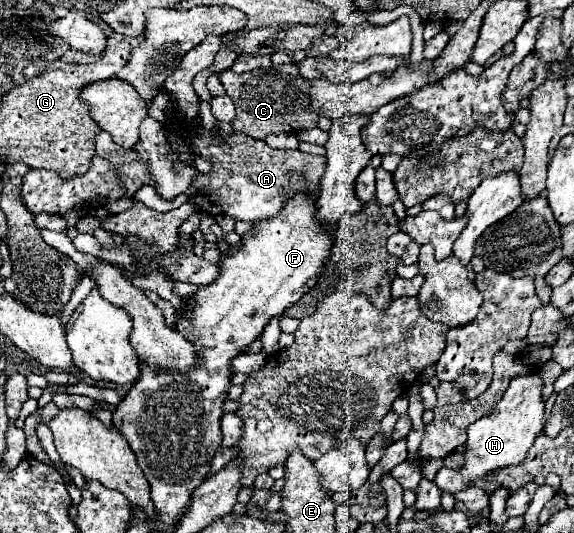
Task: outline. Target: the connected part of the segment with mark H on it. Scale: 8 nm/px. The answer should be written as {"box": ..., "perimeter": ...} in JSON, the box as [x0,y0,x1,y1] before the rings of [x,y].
{"box":[435,374,545,494],"perimeter":[[[539,374],[513,378],[503,398],[495,404],[495,408],[469,426],[467,444],[463,452],[465,456],[463,466],[459,470],[441,468],[435,476],[435,484],[443,486],[443,492],[455,494],[459,490],[473,486],[477,480],[483,480],[497,470],[503,470],[507,466],[517,466],[525,458],[527,450],[531,448],[533,440],[537,438],[537,434],[543,430],[545,424],[543,422],[545,404],[541,402],[541,386],[543,382]]]}

